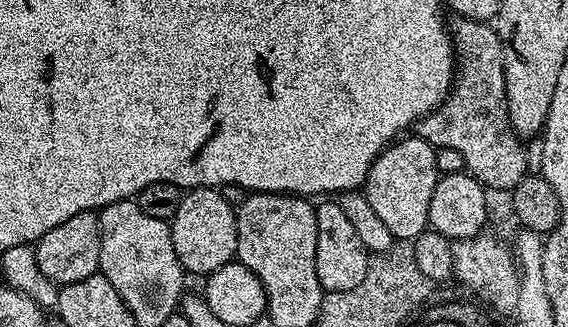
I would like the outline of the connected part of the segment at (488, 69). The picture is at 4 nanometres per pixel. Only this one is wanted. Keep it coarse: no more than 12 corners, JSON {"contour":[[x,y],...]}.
{"contour":[[449,19],[450,147],[483,188],[528,174],[491,23]]}

